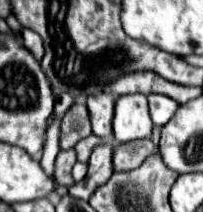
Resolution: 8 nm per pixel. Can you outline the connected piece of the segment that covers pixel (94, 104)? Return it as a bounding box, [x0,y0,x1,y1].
[88,91,114,137]

